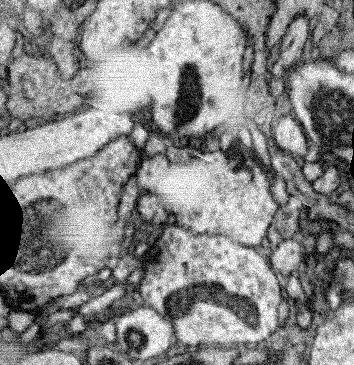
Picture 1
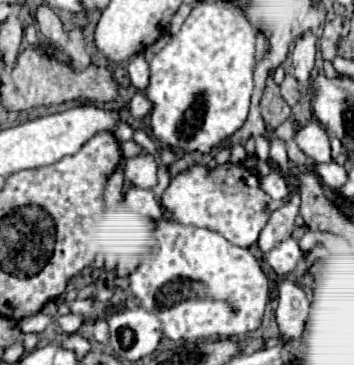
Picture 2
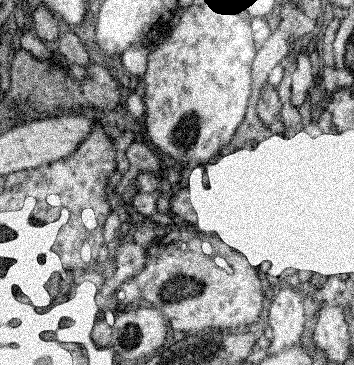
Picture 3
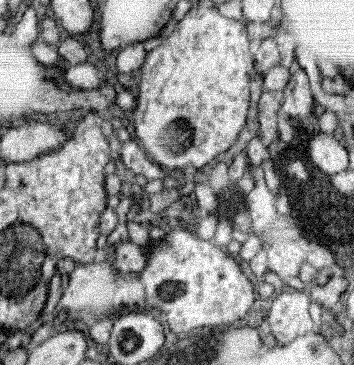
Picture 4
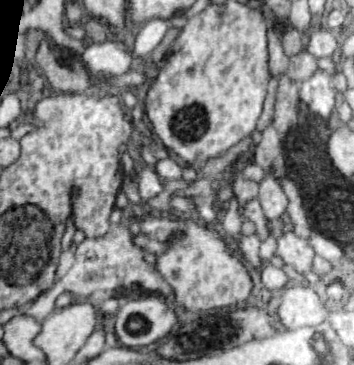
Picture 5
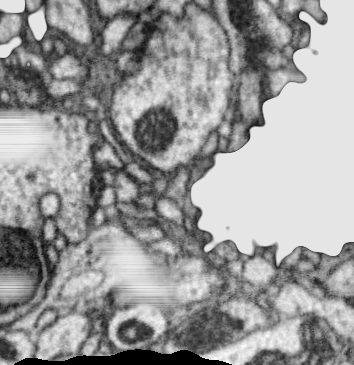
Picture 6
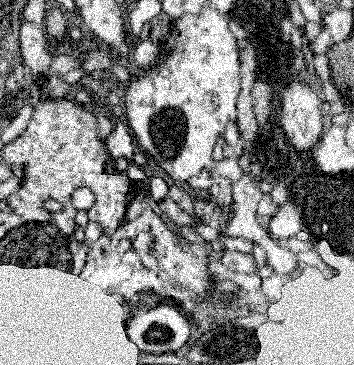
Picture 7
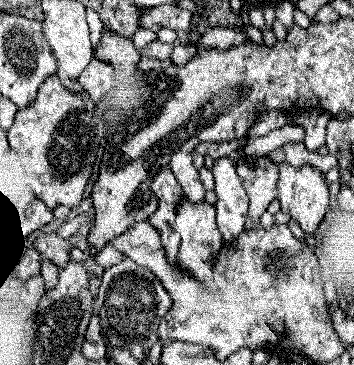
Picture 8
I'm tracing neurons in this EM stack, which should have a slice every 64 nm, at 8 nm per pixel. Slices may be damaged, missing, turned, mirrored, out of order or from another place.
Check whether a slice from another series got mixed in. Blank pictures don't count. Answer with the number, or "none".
8

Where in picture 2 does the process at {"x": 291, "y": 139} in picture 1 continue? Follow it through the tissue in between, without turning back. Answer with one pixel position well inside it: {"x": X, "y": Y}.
{"x": 311, "y": 137}

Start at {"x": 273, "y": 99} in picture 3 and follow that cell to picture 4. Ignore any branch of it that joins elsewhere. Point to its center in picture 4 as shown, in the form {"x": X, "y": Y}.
{"x": 269, "y": 105}

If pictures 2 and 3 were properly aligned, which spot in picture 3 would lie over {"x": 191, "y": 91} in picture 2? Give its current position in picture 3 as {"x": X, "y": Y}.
{"x": 190, "y": 90}

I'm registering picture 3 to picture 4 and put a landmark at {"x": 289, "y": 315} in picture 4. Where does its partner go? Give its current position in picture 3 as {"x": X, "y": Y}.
{"x": 287, "y": 317}

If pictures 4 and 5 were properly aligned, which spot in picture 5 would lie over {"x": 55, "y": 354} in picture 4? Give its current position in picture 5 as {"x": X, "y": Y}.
{"x": 59, "y": 330}

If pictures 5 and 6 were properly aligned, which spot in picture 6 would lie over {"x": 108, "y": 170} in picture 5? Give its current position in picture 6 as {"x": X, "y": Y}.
{"x": 82, "y": 179}

